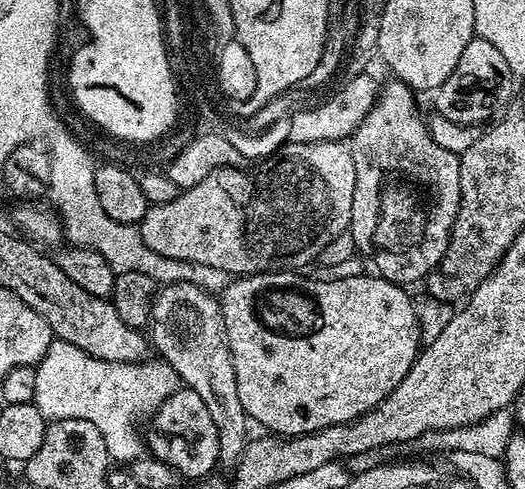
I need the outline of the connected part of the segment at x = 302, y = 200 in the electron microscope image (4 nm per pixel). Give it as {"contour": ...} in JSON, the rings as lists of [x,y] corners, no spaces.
{"contour":[[[327,139],[321,143],[287,142],[277,147],[265,159],[268,160],[265,163],[258,164],[253,171],[244,171],[243,166],[219,167],[218,170],[210,173],[210,177],[204,177],[202,181],[198,181],[198,185],[183,188],[180,195],[174,197],[174,201],[149,206],[148,212],[144,214],[144,220],[138,225],[142,241],[146,241],[146,245],[151,251],[162,257],[170,257],[171,259],[197,263],[198,265],[210,265],[211,268],[224,269],[226,273],[233,277],[257,275],[263,271],[296,271],[297,269],[304,269],[300,267],[306,266],[307,263],[315,264],[320,258],[322,249],[326,249],[326,245],[330,245],[338,236],[345,234],[352,225],[352,206],[356,196],[354,193],[356,178],[354,177],[354,157],[352,156],[351,146],[347,142],[334,139]]]}

